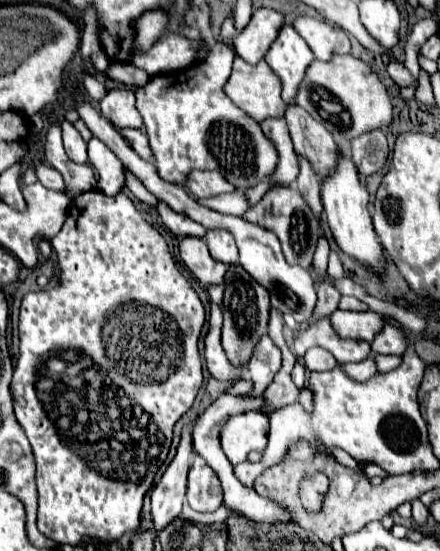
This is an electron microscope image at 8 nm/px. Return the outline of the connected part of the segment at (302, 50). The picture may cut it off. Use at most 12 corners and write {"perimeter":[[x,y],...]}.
{"perimeter":[[283,24],[265,62],[281,80],[285,104],[315,56]]}

